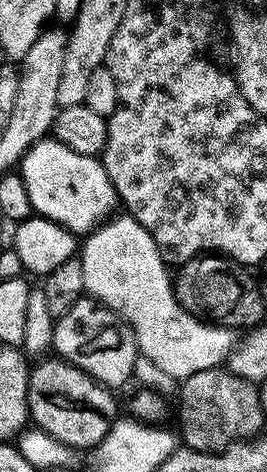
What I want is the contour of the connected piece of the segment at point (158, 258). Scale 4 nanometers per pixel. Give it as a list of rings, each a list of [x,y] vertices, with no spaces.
[[[116,215],[93,229],[83,238],[78,256],[82,263],[85,294],[131,329],[139,356],[143,360],[145,357],[166,376],[183,379],[194,375],[194,371],[217,368],[232,352],[233,330],[209,325],[198,317],[191,317],[176,302],[172,290],[173,278],[170,269],[168,273],[165,256],[154,243],[148,229],[134,218]]]

